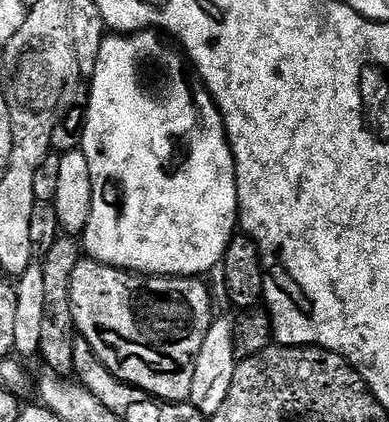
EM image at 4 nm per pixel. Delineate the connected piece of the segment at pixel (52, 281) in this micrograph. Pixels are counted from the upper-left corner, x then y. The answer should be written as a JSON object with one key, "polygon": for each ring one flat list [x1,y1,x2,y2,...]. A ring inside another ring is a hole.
{"polygon":[[60,236,49,246,45,260,40,263,44,279,43,330,39,358,46,362,48,369,58,378,68,379,74,373,75,352,73,339,75,327,71,316,69,288,71,272,75,272,77,263,82,261,83,250,78,241,71,236]]}

